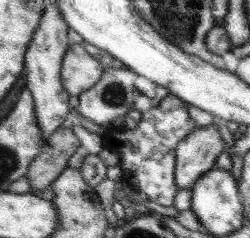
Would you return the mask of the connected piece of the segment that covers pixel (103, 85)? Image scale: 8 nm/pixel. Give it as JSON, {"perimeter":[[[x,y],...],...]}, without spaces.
{"perimeter":[[[104,68],[104,75],[99,82],[91,89],[79,94],[79,104],[75,107],[85,119],[90,119],[93,123],[107,126],[121,115],[127,114],[134,109],[135,105],[135,86],[136,74],[130,68]]]}

